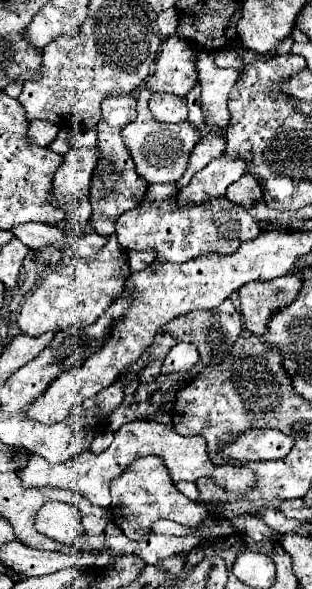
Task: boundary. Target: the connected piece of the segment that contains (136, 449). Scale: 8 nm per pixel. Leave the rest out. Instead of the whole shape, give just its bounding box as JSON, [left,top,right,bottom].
[16,420,254,508]

